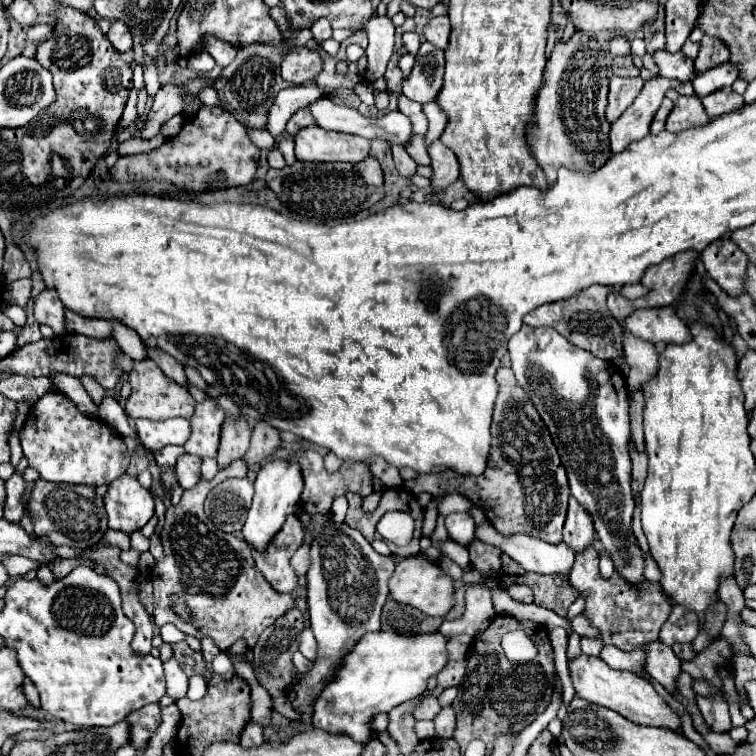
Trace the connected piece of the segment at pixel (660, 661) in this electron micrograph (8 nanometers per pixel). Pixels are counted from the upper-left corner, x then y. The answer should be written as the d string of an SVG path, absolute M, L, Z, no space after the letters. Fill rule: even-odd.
M653 641L647 645L647 673L663 685L671 695L677 695L677 677L683 673L681 661L671 651L669 645L663 645L661 641Z

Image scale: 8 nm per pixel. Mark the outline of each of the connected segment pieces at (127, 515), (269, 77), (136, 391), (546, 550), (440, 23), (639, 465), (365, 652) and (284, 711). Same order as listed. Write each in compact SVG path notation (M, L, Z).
M127 473L109 483L103 503L109 517L109 527L123 533L137 531L155 513L155 503L149 489L141 487L137 477Z
M257 43L239 47L233 63L229 67L225 67L219 75L219 79L215 81L215 89L219 93L219 99L223 101L223 107L227 111L235 113L241 123L263 129L265 121L267 121L267 111L269 111L275 95L281 89L289 87L279 73L279 65L283 61L283 51L285 51L283 47L269 47L269 45L257 45Z
M143 359L143 361L133 361L133 369L129 371L129 383L131 383L131 395L125 403L125 413L133 419L145 417L153 421L165 421L171 417L183 417L191 419L195 411L195 399L187 389L181 385L175 385L175 381L167 379L167 375L155 365L155 361Z
M483 523L475 529L475 537L499 547L511 559L515 559L525 571L541 573L541 575L569 575L575 553L567 549L565 543L551 545L541 539L529 535L513 535L503 537L495 533L491 523Z
M439 15L439 17L429 19L429 23L427 23L425 29L423 29L423 35L425 35L425 39L427 39L429 43L433 43L435 47L445 49L445 47L447 47L447 41L449 41L449 31L451 31L449 17L447 17L447 15Z
M633 445L629 447L629 453L631 453L631 463L633 463L633 483L631 483L631 489L633 489L633 495L637 495L643 487L643 481L645 481L645 473L647 473L647 455L645 453L637 453L633 449Z
M393 631L365 633L355 649L339 661L335 681L315 699L315 725L327 733L347 733L355 741L367 743L373 737L371 723L379 713L389 713L393 707L415 699L427 689L427 679L437 675L447 665L447 649L441 633L403 637Z
M286 696L273 699L273 710L291 721L301 721L301 715L291 707L291 703Z

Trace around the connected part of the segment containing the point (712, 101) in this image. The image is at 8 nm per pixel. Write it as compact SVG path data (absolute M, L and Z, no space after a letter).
M731 87L717 89L715 93L709 93L707 97L701 97L701 103L709 117L719 117L723 113L731 113L743 105L743 97L735 93Z

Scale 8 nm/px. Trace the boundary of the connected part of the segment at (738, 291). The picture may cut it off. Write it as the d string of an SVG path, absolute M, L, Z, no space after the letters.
M731 239L713 241L707 249L703 249L701 257L707 275L715 279L727 295L743 295L743 273L747 273L749 259Z

